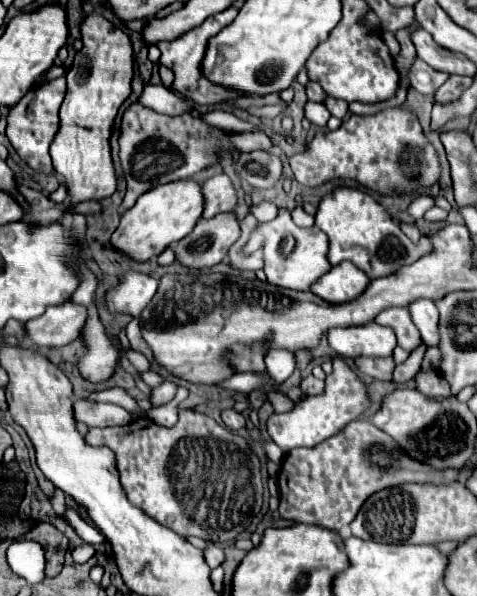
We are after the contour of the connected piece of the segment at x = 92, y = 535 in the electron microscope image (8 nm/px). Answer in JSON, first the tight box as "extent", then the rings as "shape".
{"extent":[65,510,103,544],"shape":[[[67,510],[65,516],[69,518],[71,526],[77,530],[77,534],[79,534],[87,544],[103,544],[103,534],[101,534],[97,528],[89,526],[87,522],[83,522],[73,510]]]}

